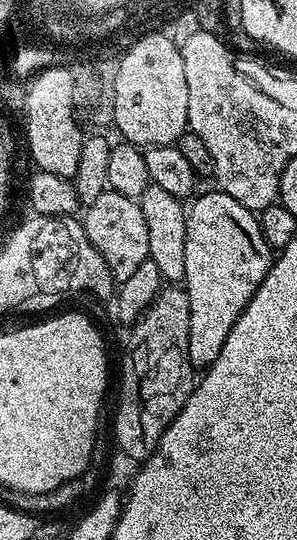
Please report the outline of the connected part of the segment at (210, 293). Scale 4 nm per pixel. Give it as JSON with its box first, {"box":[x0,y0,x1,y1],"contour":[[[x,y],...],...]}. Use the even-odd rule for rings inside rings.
{"box":[184,189,275,369],"contour":[[[221,189],[213,190],[199,194],[186,213],[184,286],[192,313],[192,325],[188,325],[188,357],[198,369],[209,367],[220,357],[232,325],[236,325],[275,261],[268,241],[264,241],[264,233],[260,233],[258,215]]]}

